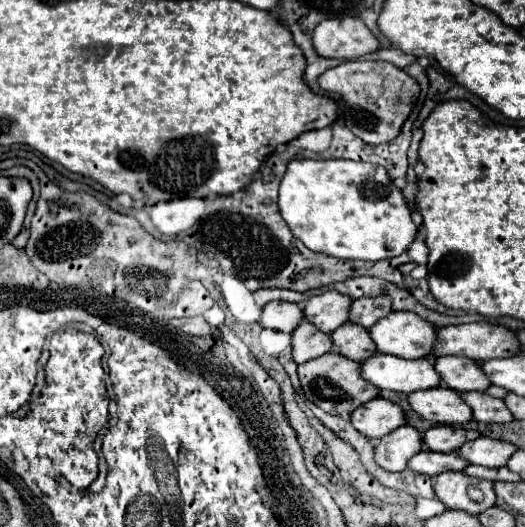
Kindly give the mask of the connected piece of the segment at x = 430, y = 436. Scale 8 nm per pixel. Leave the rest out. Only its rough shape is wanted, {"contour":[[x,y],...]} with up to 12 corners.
{"contour":[[434,426],[424,434],[424,446],[452,452],[476,440],[478,430]]}

